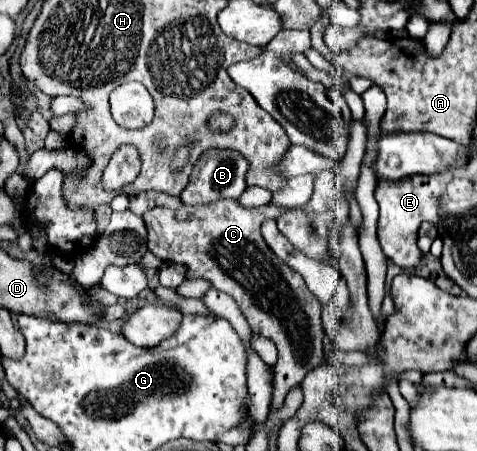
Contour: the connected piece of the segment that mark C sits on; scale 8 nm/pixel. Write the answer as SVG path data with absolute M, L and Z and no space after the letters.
M219 199L209 205L199 207L187 207L173 211L167 207L155 207L149 209L143 219L147 223L149 231L149 251L162 261L171 261L177 265L183 265L187 269L187 279L205 279L211 283L213 289L223 291L231 295L245 315L247 323L251 325L253 333L259 333L267 339L271 339L277 345L279 361L275 365L275 393L273 393L273 409L279 409L287 391L297 387L305 375L319 367L325 357L325 329L321 325L321 305L315 299L315 295L307 289L303 277L293 271L289 265L285 265L263 241L261 237L261 225L267 219L277 219L281 211L287 211L279 205L263 205L257 209L245 209L237 205L233 199Z

